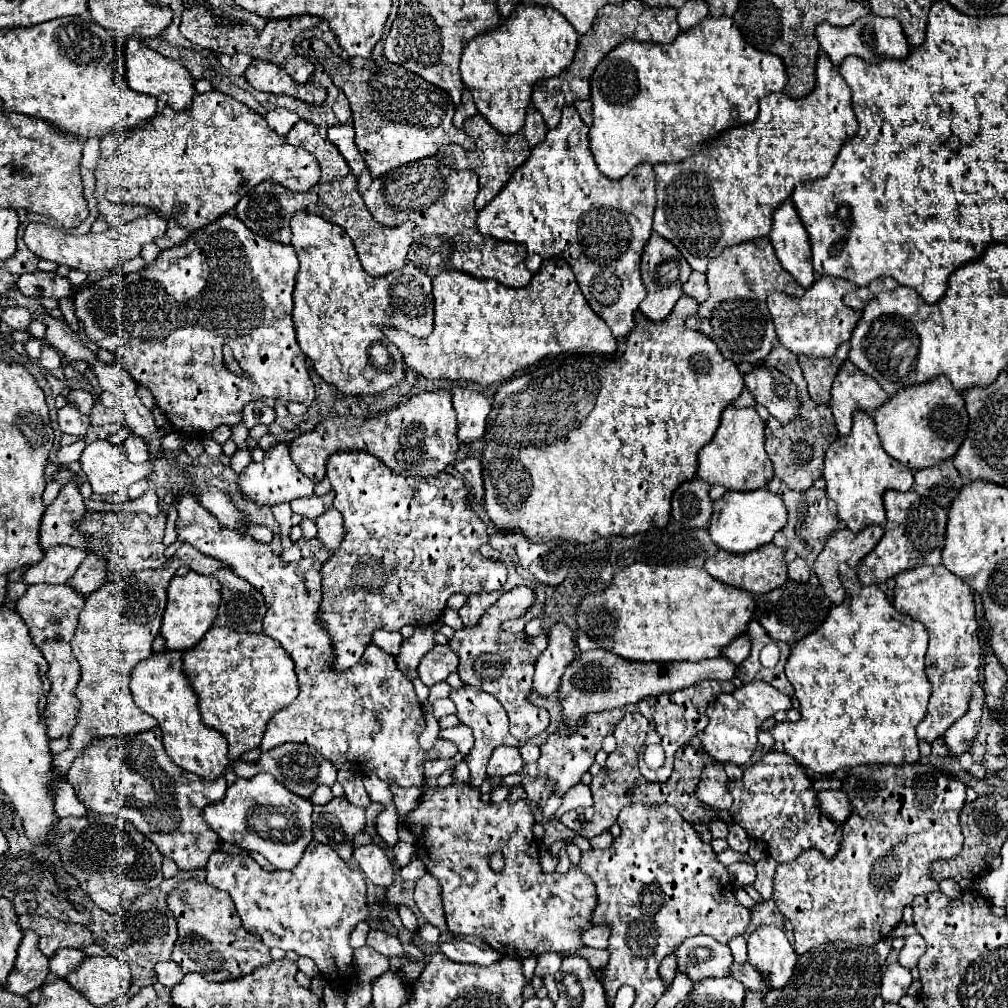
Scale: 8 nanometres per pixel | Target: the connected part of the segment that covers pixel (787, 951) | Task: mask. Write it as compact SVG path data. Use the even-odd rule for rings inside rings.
M759 926L747 940L749 964L767 974L773 988L785 986L793 976L797 954L779 926Z

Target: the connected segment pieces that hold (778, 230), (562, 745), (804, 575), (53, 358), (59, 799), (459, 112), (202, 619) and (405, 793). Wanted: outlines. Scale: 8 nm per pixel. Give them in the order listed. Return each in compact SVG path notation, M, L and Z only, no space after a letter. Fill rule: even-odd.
M785 200L773 214L773 226L769 240L781 266L803 286L809 288L815 282L811 266L811 246L807 232L797 216L791 200Z
M621 708L621 710L611 710L611 712L603 712L603 714L589 714L589 718L585 718L585 726L581 726L581 730L577 730L577 734L549 734L547 742L541 746L541 758L535 762L535 764L527 764L523 774L517 774L517 776L507 776L503 778L503 784L493 788L491 790L491 802L503 802L507 800L509 792L519 786L521 778L525 776L545 776L545 778L551 778L555 780L555 786L553 786L553 792L557 796L563 796L563 792L567 788L571 788L573 784L581 782L581 774L585 770L589 770L589 766L595 762L595 754L601 750L601 742L607 734L613 732L613 728L617 726L617 722L627 714L627 708Z
M795 558L789 564L789 578L791 580L795 580L795 582L807 582L809 580L809 574L811 574L811 568L801 558Z
M43 346L41 350L41 358L39 358L39 364L47 370L53 370L53 368L59 368L61 366L61 354L53 348L53 346Z
M55 782L55 788L57 788L55 812L59 818L63 818L63 816L85 816L87 814L87 808L73 794L73 788L69 782Z
M463 88L463 100L461 100L461 104L457 106L457 110L455 110L453 124L455 124L457 128L463 128L463 122L465 122L465 118L469 118L469 116L475 116L475 114L477 114L477 106L475 106L475 102L473 102L471 90L469 90L469 88Z
M189 572L187 576L175 576L167 588L167 608L161 622L161 636L165 638L167 650L185 652L193 648L205 632L211 628L221 602L221 584L213 576Z
M391 786L389 788L393 794L393 802L399 808L399 812L411 812L417 806L417 798L419 798L419 788L411 786L411 788L403 788L403 786Z

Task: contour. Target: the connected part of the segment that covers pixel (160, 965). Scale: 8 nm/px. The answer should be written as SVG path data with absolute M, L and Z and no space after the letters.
M173 960L157 962L157 966L155 966L155 974L157 974L157 980L159 980L161 984L165 984L167 988L177 986L177 982L181 982L181 978L185 976L185 972L183 972Z

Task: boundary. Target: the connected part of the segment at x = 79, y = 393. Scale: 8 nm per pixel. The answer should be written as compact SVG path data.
M71 390L69 396L67 396L67 400L71 404L75 404L85 414L91 414L91 410L95 406L95 398L89 392L85 392L85 390Z

